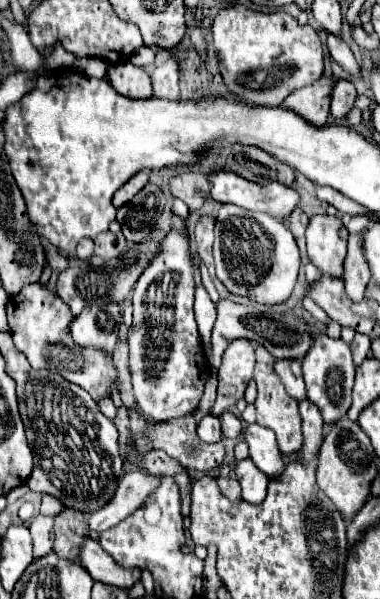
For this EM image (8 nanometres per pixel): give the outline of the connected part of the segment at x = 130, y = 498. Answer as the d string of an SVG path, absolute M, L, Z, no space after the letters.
M127 472L119 488L113 496L113 502L103 506L99 512L87 516L87 532L101 534L113 526L117 526L121 520L125 520L141 502L145 502L147 494L157 486L159 476L151 476L145 472Z

